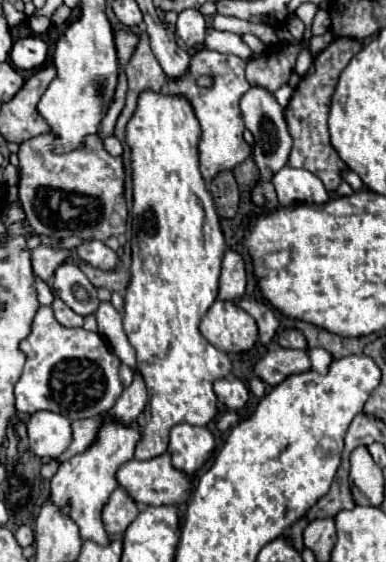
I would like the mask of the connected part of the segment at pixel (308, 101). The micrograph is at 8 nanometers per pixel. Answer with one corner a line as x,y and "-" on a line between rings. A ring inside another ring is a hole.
340,37
334,43
328,45
328,49
324,49
316,59
314,59
314,73
312,75
304,75
286,107
286,123
290,129
290,135
294,139
294,147
288,159
290,167
302,167
312,171
316,177
322,179
322,183
326,185
328,191
336,191
336,187
340,185
340,169
344,169
346,165
342,163
342,159
338,157
338,153
334,151
334,147
330,145
330,135
328,135
328,113
330,113
330,99
332,93
336,89
338,77
342,73
342,69
348,65
348,61
362,49
362,45
354,39
346,39

